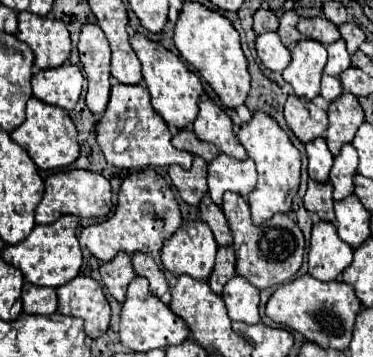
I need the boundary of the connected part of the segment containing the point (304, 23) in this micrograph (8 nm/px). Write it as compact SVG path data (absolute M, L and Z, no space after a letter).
M315 17L315 19L299 19L297 23L297 29L303 37L307 39L315 39L323 45L331 45L335 43L341 35L339 35L339 29L329 21L329 19L323 19L323 17Z

